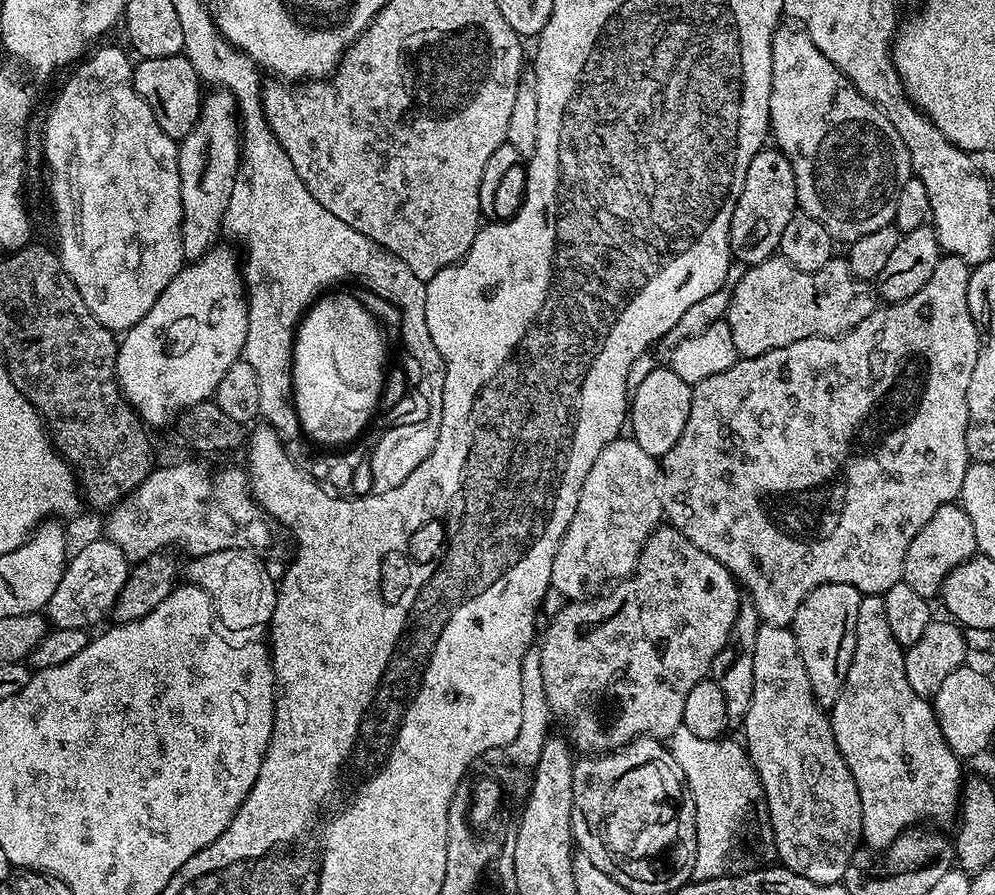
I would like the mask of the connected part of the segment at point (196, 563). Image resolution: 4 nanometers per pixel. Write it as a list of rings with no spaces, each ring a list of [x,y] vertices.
[[[247,548],[214,551],[213,554],[189,559],[185,581],[206,590],[212,602],[213,615],[223,631],[244,632],[269,625],[277,605],[278,586],[268,567]]]

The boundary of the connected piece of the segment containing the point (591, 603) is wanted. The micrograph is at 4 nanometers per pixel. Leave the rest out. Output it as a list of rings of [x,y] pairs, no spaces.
[[[671,526],[652,531],[631,576],[608,590],[605,596],[565,603],[561,612],[547,621],[548,629],[543,629],[538,644],[549,710],[580,754],[614,752],[639,736],[671,737],[672,731],[683,725],[690,690],[711,673],[714,658],[726,646],[742,603],[741,585],[730,569]]]

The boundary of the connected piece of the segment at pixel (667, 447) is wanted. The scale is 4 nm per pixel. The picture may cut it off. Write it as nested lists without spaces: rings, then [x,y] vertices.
[[[654,366],[638,392],[630,398],[631,439],[646,450],[646,454],[663,458],[670,450],[674,450],[674,442],[682,438],[682,430],[686,427],[686,418],[690,418],[690,402],[692,401],[693,385],[678,378],[678,374],[669,366]]]

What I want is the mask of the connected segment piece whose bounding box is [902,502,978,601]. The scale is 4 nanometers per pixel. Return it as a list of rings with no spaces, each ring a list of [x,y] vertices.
[[[953,502],[944,504],[914,534],[914,542],[906,550],[906,558],[902,562],[903,584],[911,586],[917,594],[922,594],[922,598],[931,601],[939,597],[940,587],[944,585],[944,579],[962,562],[966,562],[970,557],[977,555],[976,535],[974,534],[974,522],[970,522],[970,514],[959,503]]]

